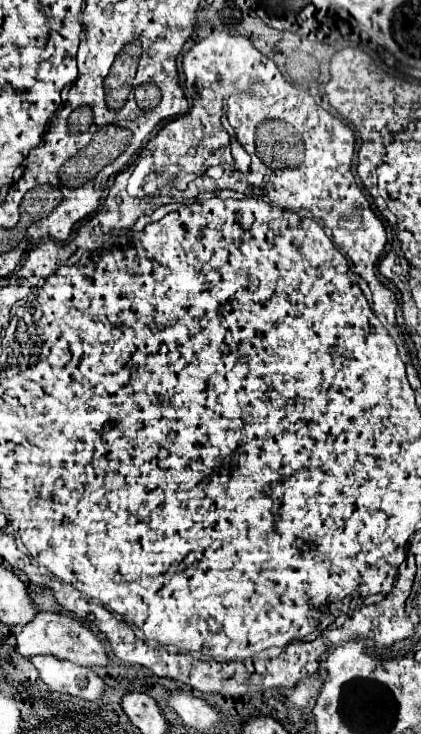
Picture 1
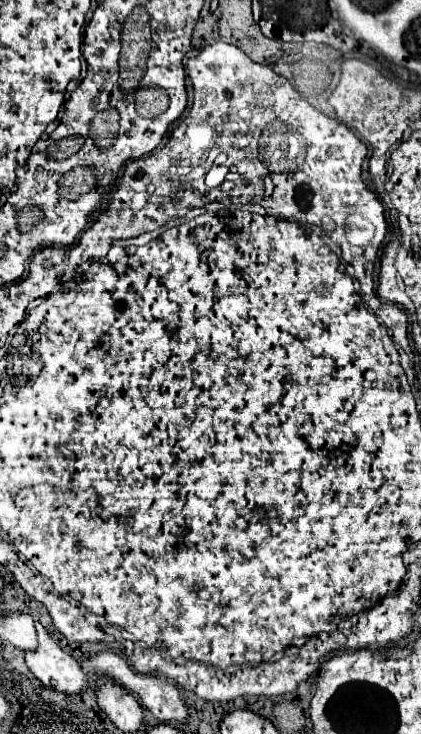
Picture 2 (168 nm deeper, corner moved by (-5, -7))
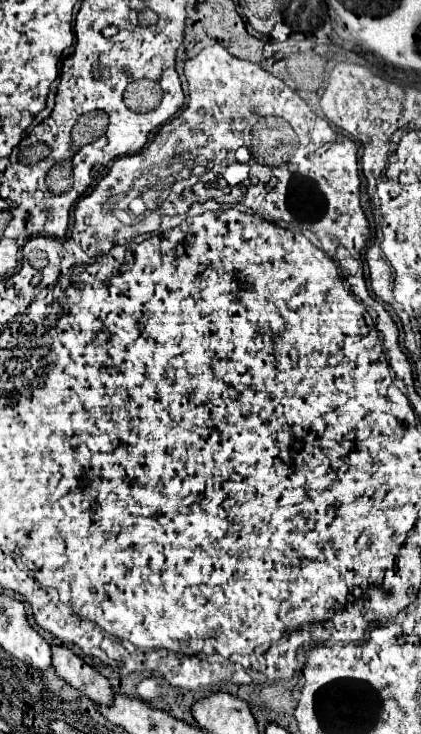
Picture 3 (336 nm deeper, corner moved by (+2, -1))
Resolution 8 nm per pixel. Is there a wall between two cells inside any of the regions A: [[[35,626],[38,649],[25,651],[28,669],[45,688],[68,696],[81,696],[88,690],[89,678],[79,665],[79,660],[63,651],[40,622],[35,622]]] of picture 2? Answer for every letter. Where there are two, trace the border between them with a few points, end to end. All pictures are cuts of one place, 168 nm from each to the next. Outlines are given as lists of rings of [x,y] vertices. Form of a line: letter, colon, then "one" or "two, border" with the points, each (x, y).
A: one

